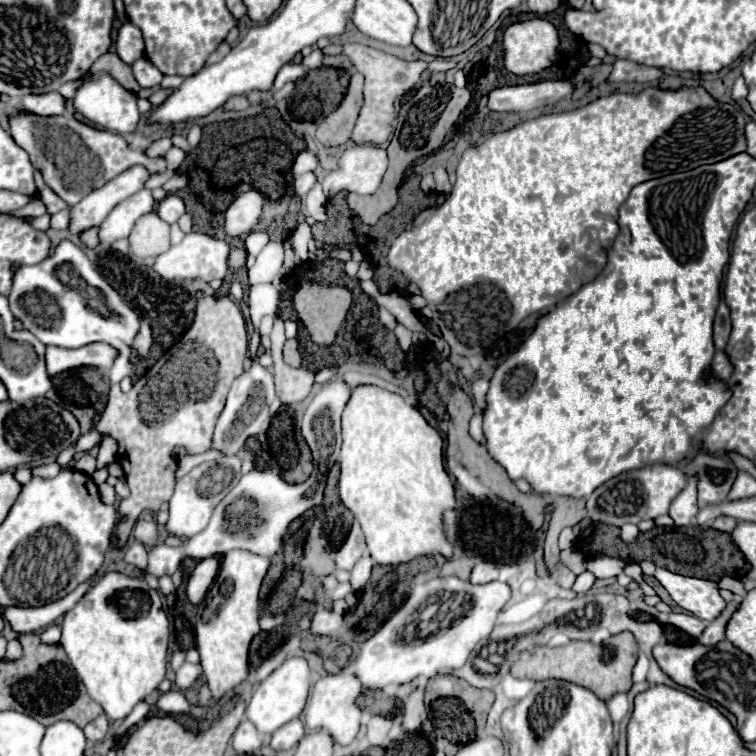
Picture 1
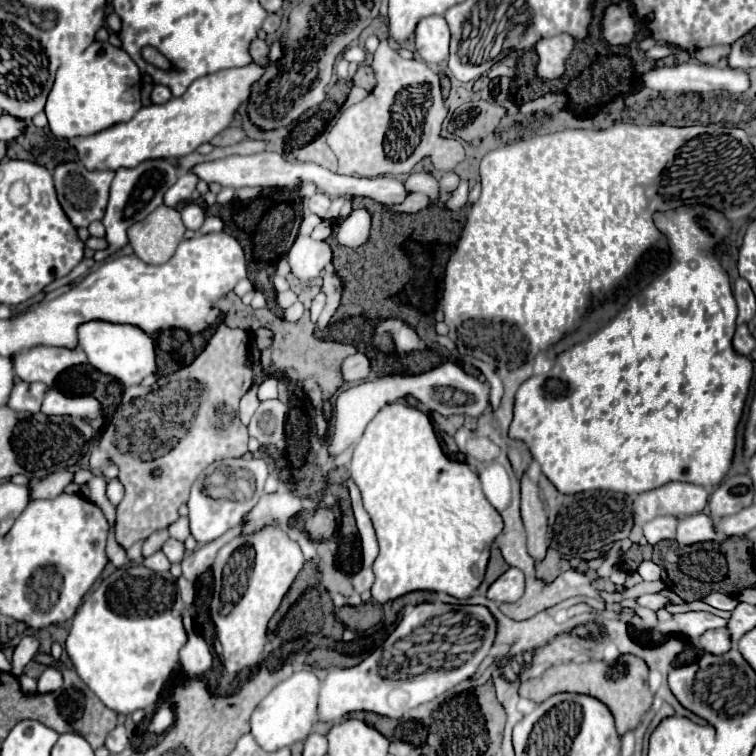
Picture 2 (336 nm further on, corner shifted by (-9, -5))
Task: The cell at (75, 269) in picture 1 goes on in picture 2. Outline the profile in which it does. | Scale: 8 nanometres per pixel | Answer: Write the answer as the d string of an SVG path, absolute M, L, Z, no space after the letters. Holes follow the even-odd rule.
M87 321L77 329L79 347L87 353L89 363L105 375L125 385L137 385L143 377L155 373L155 343L151 335L135 325L111 325L109 321Z

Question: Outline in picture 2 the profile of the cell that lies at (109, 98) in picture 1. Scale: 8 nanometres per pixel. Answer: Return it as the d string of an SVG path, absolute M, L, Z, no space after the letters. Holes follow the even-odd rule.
M95 41L79 57L63 63L49 93L45 113L49 131L59 139L89 137L119 121L129 121L141 109L141 71L133 59L109 43Z

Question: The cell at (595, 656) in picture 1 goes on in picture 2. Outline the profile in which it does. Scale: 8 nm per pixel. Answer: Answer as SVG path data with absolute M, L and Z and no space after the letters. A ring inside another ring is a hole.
M621 655L613 665L609 665L605 661L587 661L587 663L569 661L569 663L553 665L539 679L533 679L529 683L527 695L535 703L543 703L551 695L563 693L563 691L591 695L591 697L603 701L611 709L617 731L623 735L625 731L635 729L639 725L643 713L651 707L653 693L649 691L649 685L647 685L647 673L649 673L647 663L635 655Z

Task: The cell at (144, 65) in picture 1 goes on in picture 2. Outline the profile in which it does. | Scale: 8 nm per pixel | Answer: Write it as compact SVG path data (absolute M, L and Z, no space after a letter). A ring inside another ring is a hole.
M155 85L153 93L151 93L151 101L153 103L167 103L171 99L171 91L165 85Z

